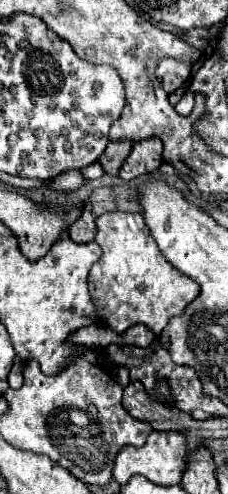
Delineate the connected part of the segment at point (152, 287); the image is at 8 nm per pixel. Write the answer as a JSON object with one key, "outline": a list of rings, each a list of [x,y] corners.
{"outline":[[[113,211],[97,217],[95,223],[95,243],[103,249],[103,255],[91,267],[87,285],[97,319],[109,325],[115,333],[123,333],[129,327],[143,323],[155,335],[159,335],[167,325],[169,317],[181,315],[185,305],[189,305],[189,301],[197,297],[199,285],[195,285],[193,279],[177,271],[163,259],[155,239],[151,237],[139,213]]]}

